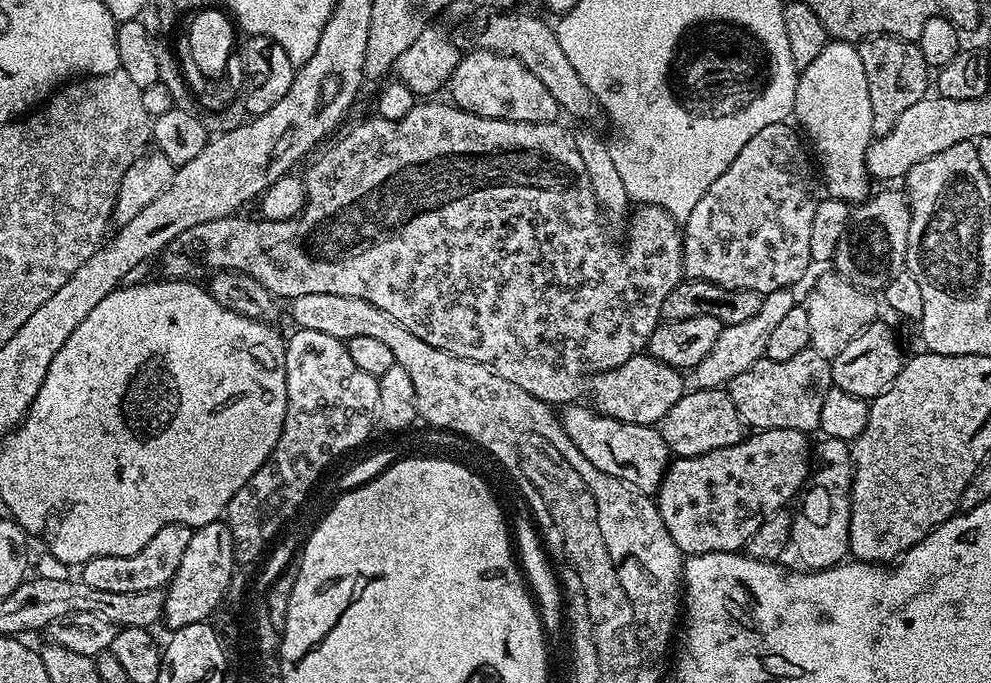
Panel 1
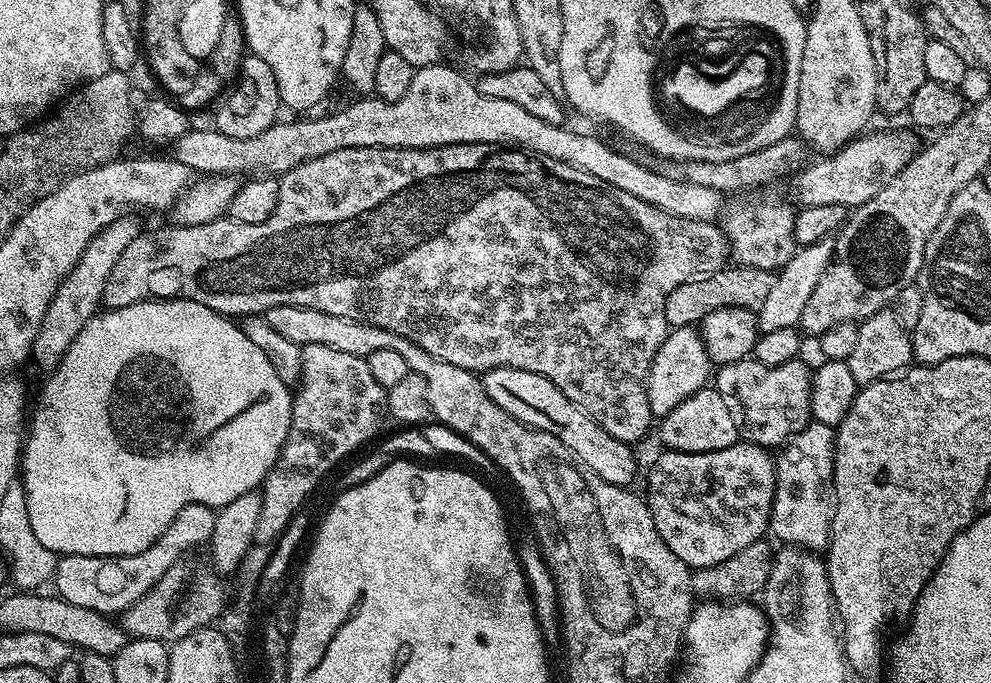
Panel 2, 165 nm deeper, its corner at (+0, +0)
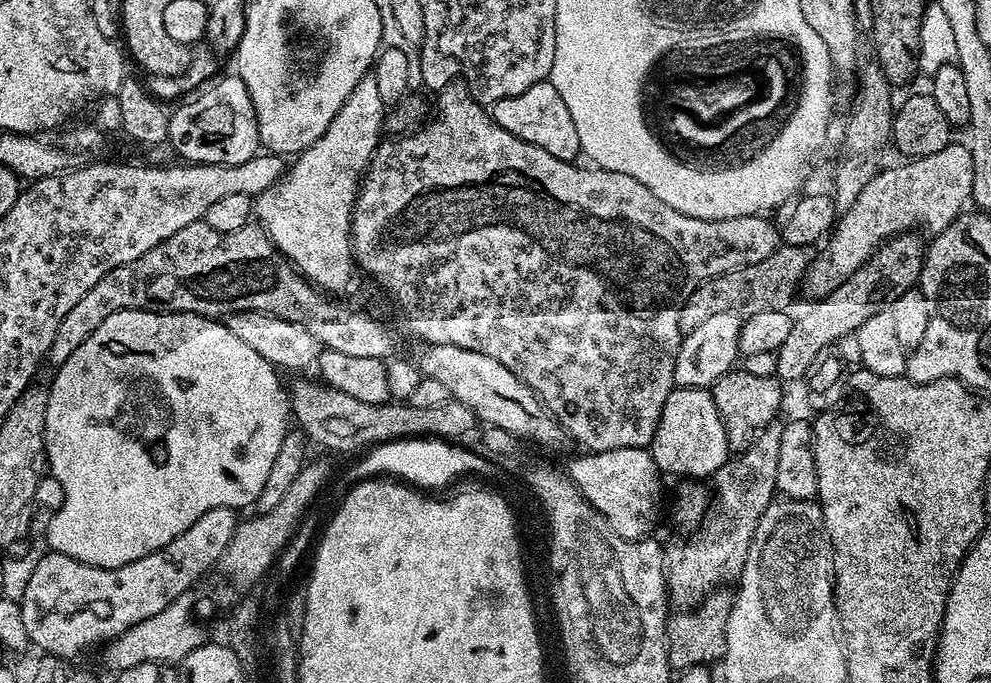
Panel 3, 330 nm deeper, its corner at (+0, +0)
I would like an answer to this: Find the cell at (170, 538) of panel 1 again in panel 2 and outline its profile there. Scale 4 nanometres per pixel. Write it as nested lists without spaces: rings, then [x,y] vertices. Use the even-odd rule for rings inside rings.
[[[191,504],[178,510],[178,518],[162,530],[158,542],[146,546],[138,554],[125,556],[60,556],[54,577],[55,595],[74,606],[98,610],[105,614],[123,614],[138,598],[142,598],[182,554],[207,545],[214,534],[217,509],[205,504]]]

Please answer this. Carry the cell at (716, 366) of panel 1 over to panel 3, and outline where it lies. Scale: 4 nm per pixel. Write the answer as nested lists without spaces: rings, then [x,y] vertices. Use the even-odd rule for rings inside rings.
[[[953,142],[938,150],[938,154],[926,154],[900,163],[904,164],[896,164],[893,168],[884,166],[877,171],[862,194],[858,194],[854,206],[843,211],[826,243],[819,249],[821,252],[815,253],[802,285],[803,295],[808,295],[809,301],[829,296],[836,285],[846,282],[846,278],[865,264],[884,241],[911,233],[916,227],[921,228],[921,233],[941,232],[965,211],[974,186],[974,162],[967,143]]]

